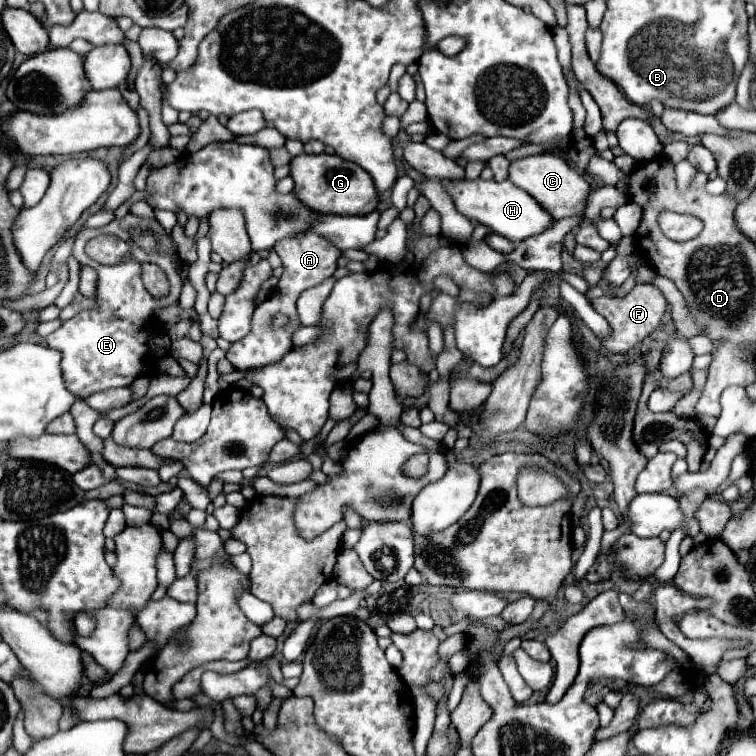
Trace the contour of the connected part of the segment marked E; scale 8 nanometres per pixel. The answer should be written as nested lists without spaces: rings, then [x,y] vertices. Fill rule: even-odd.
[[[127,214],[121,220],[113,220],[107,226],[101,228],[87,228],[83,230],[75,244],[73,244],[73,256],[77,258],[79,264],[87,264],[93,266],[99,274],[99,282],[97,282],[97,298],[95,310],[87,310],[87,312],[79,312],[77,316],[73,316],[71,320],[63,322],[63,326],[47,336],[47,344],[51,348],[57,348],[63,352],[63,374],[65,374],[65,382],[69,386],[69,390],[73,394],[77,394],[79,398],[87,398],[89,394],[95,392],[103,392],[109,388],[117,388],[117,386],[129,386],[135,378],[137,372],[143,370],[147,358],[149,358],[149,332],[145,330],[145,322],[147,318],[153,318],[153,310],[155,308],[163,308],[173,304],[175,300],[179,300],[181,294],[181,278],[175,270],[175,262],[169,258],[167,250],[171,248],[171,236],[161,228],[161,224],[157,220],[149,222],[143,220],[135,214]],[[133,228],[147,228],[151,230],[157,240],[159,240],[159,248],[157,252],[145,252],[141,250],[141,246],[137,246],[131,240],[131,230]],[[99,234],[113,234],[121,240],[125,240],[131,250],[135,260],[129,262],[121,262],[117,266],[103,266],[103,264],[95,264],[87,254],[85,254],[85,244],[99,236]],[[143,262],[153,262],[157,264],[169,278],[169,282],[173,284],[173,292],[167,294],[165,298],[153,298],[143,282],[141,282],[141,264]]]

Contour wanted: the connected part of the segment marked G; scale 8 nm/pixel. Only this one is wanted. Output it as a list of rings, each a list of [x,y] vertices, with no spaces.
[[[299,154],[291,160],[291,176],[295,180],[293,194],[323,214],[369,214],[379,204],[379,192],[371,174],[337,154]]]

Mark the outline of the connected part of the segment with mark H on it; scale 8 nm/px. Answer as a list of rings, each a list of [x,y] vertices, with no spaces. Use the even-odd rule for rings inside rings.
[[[453,180],[453,182],[443,182],[447,192],[451,194],[457,210],[465,214],[469,220],[477,220],[485,224],[491,232],[497,232],[513,242],[521,242],[529,236],[537,236],[545,230],[549,230],[555,222],[555,218],[539,206],[535,198],[531,198],[525,190],[517,188],[513,182],[495,182],[495,180]]]

